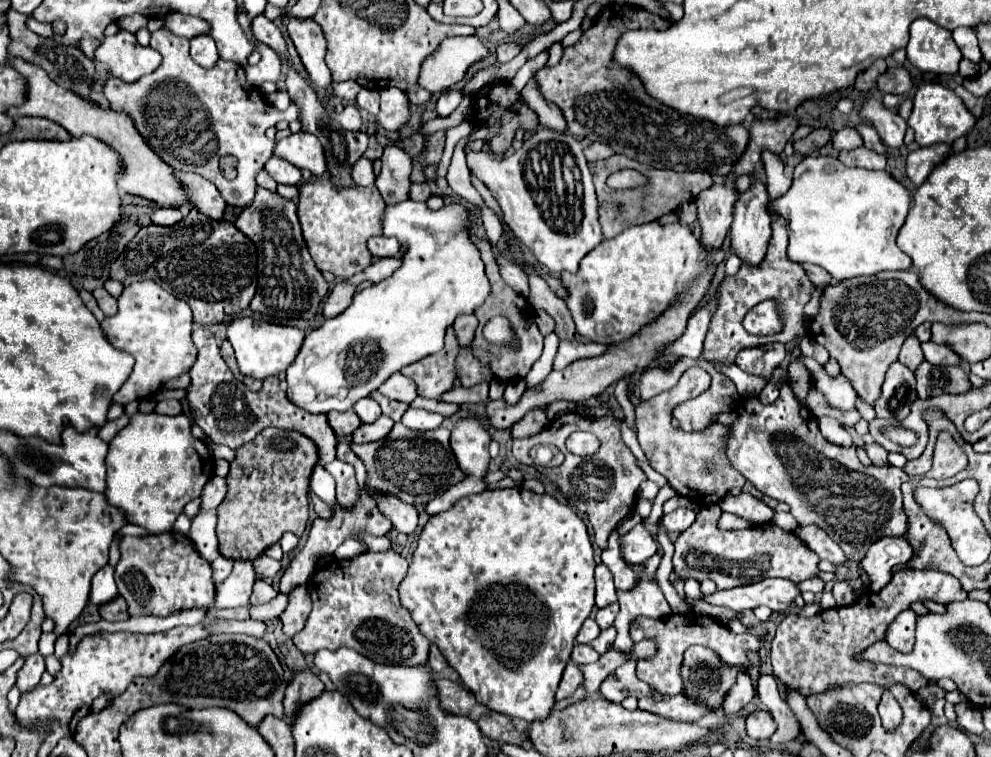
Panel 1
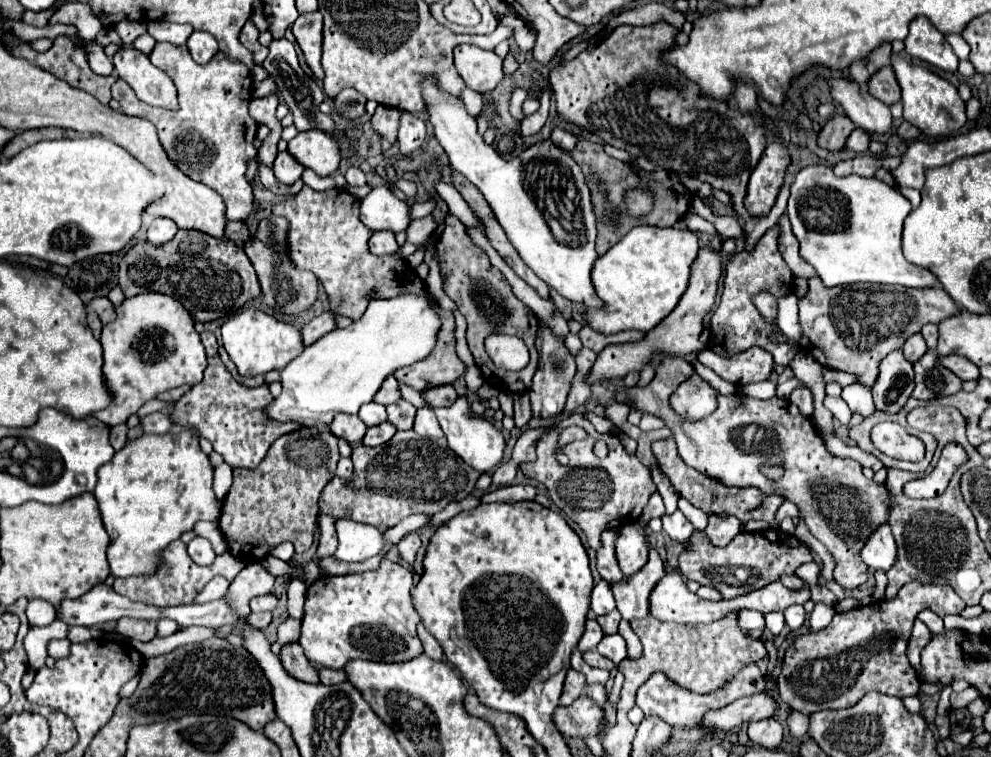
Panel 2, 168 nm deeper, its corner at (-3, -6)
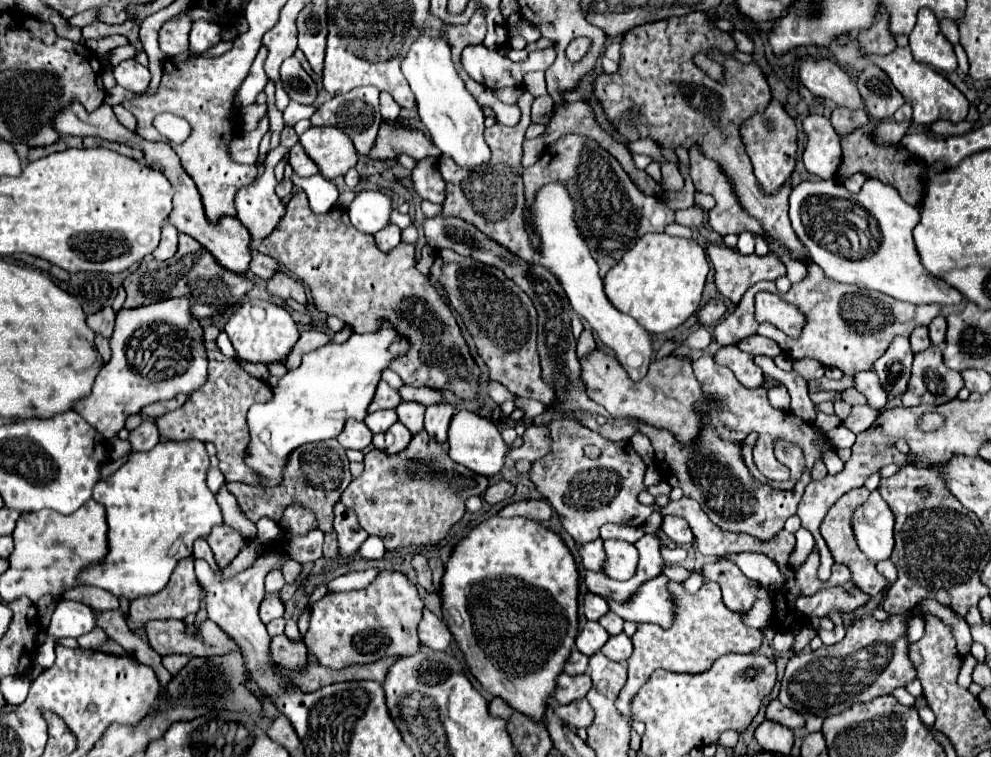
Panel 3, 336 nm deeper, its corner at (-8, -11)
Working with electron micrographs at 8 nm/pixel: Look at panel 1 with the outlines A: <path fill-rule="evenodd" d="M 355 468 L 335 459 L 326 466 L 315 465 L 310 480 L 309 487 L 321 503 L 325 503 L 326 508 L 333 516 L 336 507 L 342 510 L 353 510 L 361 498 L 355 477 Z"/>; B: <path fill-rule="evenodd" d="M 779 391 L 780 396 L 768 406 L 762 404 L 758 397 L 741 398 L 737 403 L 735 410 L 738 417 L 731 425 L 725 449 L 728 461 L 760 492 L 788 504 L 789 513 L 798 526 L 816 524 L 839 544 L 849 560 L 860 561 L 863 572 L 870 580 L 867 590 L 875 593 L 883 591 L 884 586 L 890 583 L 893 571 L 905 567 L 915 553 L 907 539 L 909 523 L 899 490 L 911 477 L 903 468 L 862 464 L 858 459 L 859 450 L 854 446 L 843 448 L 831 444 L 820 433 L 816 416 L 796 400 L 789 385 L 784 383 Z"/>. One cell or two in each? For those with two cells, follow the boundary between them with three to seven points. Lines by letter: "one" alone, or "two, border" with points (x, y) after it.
A: two, border (322, 467), (331, 475), (334, 481), (336, 504), (338, 506)
B: two, border (906, 537), (889, 535), (880, 537), (867, 550), (860, 561)

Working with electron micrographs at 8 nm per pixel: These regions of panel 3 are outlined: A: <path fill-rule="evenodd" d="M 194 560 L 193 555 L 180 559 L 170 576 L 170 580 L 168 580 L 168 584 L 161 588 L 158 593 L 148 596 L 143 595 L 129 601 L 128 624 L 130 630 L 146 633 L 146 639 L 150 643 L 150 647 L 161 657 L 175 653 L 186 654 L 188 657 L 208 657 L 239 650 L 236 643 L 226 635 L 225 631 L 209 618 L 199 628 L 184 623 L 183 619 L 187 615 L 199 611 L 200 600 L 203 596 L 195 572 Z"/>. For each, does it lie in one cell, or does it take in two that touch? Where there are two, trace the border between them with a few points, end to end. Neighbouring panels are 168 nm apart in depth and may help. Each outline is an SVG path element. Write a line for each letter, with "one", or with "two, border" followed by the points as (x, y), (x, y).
A: two, border (182, 620), (175, 617), (150, 619), (143, 626), (142, 630)

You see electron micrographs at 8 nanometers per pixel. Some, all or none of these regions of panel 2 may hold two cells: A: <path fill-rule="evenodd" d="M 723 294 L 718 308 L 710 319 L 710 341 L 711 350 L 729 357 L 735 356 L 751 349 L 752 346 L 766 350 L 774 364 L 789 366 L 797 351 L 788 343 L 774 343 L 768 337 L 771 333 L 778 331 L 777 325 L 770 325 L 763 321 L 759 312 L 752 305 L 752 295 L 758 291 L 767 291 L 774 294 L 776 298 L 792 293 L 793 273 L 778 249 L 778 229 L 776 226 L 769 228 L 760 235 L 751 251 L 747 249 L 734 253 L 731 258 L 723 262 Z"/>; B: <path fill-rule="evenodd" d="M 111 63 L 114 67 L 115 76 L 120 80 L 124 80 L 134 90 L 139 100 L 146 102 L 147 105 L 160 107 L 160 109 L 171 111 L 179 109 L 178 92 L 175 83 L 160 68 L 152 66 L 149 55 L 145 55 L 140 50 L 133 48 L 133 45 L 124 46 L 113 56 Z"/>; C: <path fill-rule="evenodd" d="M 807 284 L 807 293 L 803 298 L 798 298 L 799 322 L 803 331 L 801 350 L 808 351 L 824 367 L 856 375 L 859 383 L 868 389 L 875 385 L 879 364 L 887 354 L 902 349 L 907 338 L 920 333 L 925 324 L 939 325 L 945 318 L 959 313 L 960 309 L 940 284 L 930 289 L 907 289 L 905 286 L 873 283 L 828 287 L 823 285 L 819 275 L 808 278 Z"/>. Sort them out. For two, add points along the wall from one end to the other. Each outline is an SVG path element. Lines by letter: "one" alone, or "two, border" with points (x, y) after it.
A: one
B: one
C: one

